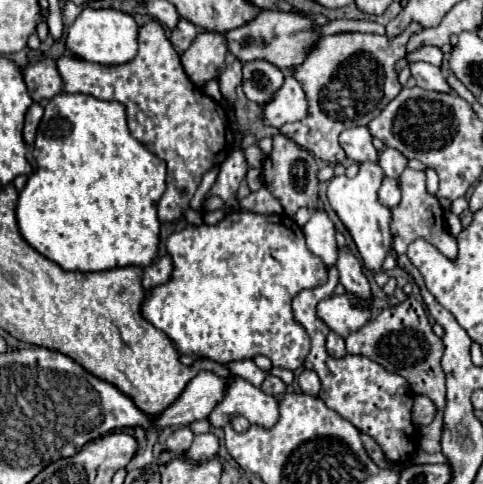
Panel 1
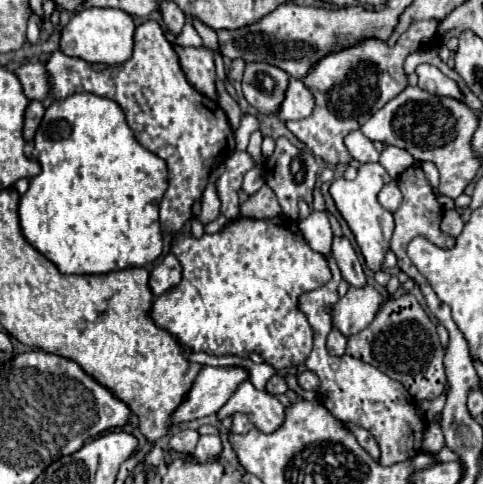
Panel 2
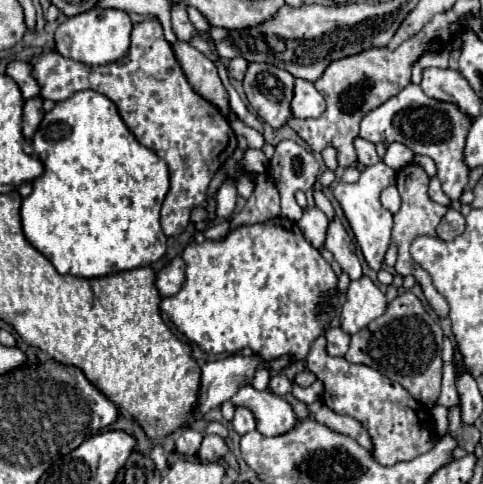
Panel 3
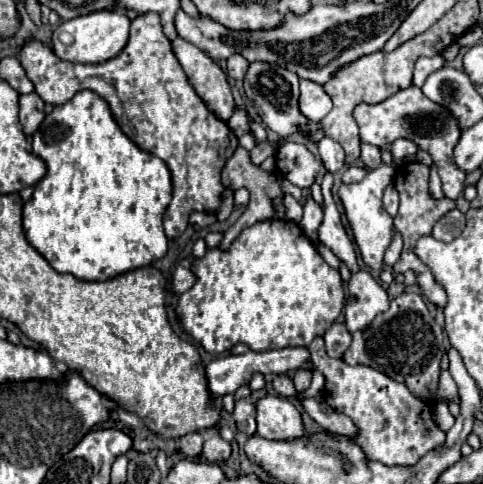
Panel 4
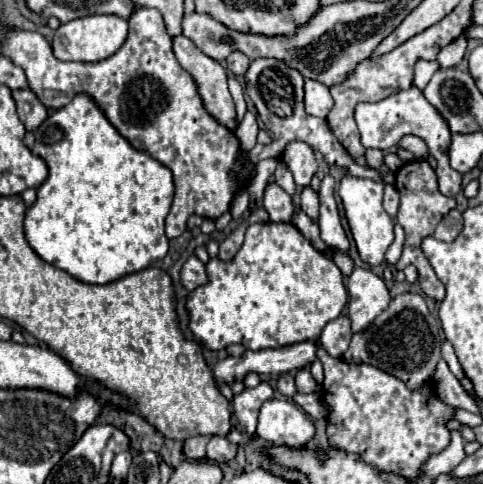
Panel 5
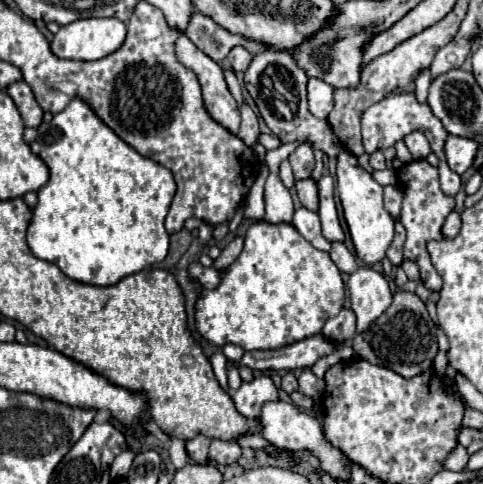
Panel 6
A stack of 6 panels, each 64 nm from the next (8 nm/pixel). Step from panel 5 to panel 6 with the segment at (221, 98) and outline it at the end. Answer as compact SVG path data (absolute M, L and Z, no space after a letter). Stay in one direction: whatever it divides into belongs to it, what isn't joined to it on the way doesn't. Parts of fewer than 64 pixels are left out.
M180 36L176 40L176 56L186 68L190 68L198 76L208 114L232 134L238 134L240 112L224 82L224 70L220 68L220 64L198 50L186 36Z

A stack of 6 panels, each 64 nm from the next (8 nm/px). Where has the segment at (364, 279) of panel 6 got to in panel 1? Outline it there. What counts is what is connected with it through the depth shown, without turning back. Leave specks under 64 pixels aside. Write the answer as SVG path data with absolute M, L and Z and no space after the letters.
M348 294L330 296L330 298L322 300L316 306L316 314L332 332L336 332L342 338L360 330L370 320L370 312L354 308Z

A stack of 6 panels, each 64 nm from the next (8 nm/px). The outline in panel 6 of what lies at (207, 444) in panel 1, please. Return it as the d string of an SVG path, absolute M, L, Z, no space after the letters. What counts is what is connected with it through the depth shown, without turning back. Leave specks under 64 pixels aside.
M212 440L210 444L210 462L218 464L218 466L226 466L226 464L234 464L238 458L240 458L240 446L236 440L230 440L230 442L224 442L224 440Z

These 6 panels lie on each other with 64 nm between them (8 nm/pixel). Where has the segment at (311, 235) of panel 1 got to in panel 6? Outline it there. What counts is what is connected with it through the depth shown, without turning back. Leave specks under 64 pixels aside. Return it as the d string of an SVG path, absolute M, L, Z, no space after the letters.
M312 178L298 180L296 182L296 192L298 192L298 198L300 198L304 208L308 208L312 212L318 212L318 188L316 188Z

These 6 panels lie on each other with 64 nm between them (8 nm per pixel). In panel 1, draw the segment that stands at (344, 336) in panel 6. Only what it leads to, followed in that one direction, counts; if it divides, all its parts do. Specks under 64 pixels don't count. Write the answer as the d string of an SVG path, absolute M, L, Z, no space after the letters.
M334 332L328 334L328 338L326 338L326 348L328 348L328 354L334 356L334 358L344 358L344 356L346 356L344 340L342 340L338 334L334 334Z

